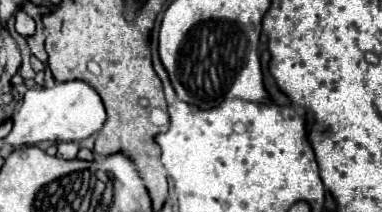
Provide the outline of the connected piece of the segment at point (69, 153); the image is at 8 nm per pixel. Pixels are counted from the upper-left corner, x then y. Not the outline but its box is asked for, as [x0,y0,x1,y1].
[57,142,79,160]

